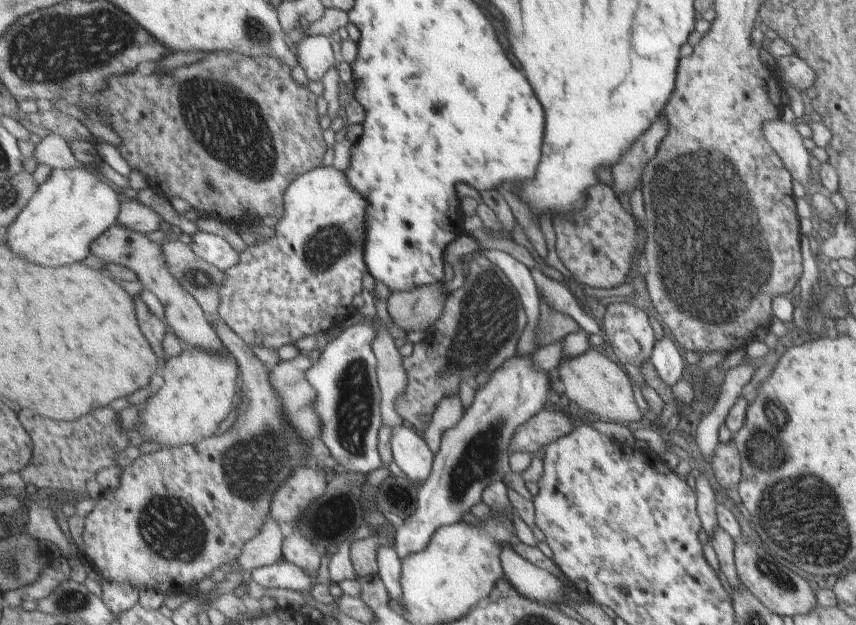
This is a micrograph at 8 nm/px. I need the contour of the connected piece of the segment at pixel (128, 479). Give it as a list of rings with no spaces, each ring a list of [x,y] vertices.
[[[218,316],[209,317],[216,333],[224,342],[227,350],[234,355],[238,366],[241,367],[241,379],[244,381],[241,388],[244,394],[243,402],[239,404],[238,416],[233,423],[233,428],[225,431],[223,436],[204,438],[197,444],[179,445],[176,447],[160,448],[158,451],[145,453],[137,457],[131,464],[123,468],[121,473],[121,484],[115,489],[105,486],[97,496],[97,502],[94,509],[85,517],[84,531],[82,532],[82,540],[84,544],[84,558],[88,559],[89,563],[95,568],[102,580],[117,581],[119,583],[131,583],[135,587],[144,588],[151,586],[156,590],[166,592],[167,590],[188,592],[194,591],[195,585],[199,584],[200,580],[210,578],[212,572],[217,570],[219,566],[232,567],[235,560],[241,557],[243,547],[251,539],[254,539],[263,528],[264,520],[270,514],[270,504],[272,498],[277,494],[278,488],[290,478],[295,469],[303,465],[317,465],[320,461],[313,457],[307,457],[310,443],[307,443],[300,435],[294,432],[292,422],[289,423],[284,416],[284,407],[278,393],[274,389],[270,381],[271,367],[262,363],[253,352],[251,347],[221,318]]]

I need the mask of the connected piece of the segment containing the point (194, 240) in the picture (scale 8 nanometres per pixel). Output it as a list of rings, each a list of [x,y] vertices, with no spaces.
[[[197,231],[190,238],[189,248],[203,260],[210,262],[222,271],[235,266],[240,261],[240,254],[221,236]]]

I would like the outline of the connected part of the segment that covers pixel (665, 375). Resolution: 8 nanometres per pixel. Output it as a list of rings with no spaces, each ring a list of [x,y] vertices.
[[[665,335],[655,341],[649,359],[655,372],[667,386],[671,387],[683,378],[683,360],[673,342]]]

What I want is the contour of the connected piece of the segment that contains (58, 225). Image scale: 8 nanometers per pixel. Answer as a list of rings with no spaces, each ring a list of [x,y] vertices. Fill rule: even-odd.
[[[52,169],[29,204],[7,228],[6,245],[26,261],[43,266],[64,267],[83,262],[93,254],[95,240],[116,224],[122,198],[89,170]]]

